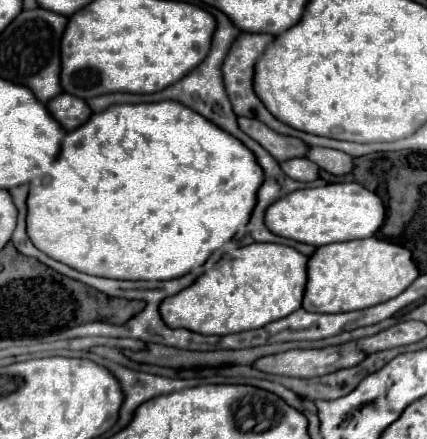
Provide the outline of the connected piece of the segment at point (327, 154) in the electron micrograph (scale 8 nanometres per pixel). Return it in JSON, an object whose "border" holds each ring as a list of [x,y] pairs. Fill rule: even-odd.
{"border":[[[310,148],[308,160],[312,160],[320,168],[324,168],[326,172],[336,174],[336,176],[348,174],[354,168],[352,156],[348,156],[346,152],[340,152],[340,150],[332,150],[332,148]]]}

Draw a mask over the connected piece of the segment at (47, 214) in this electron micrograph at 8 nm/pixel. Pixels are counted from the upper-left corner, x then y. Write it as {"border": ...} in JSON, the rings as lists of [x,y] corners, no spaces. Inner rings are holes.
{"border":[[[158,102],[158,104],[114,104],[104,112],[92,114],[90,120],[64,134],[64,142],[60,142],[60,154],[52,162],[48,174],[40,178],[38,171],[28,172],[38,174],[32,180],[30,196],[28,196],[28,236],[32,238],[38,250],[44,250],[54,260],[60,260],[80,272],[88,272],[92,276],[116,278],[116,280],[172,280],[188,274],[192,268],[202,266],[222,244],[226,244],[240,226],[248,224],[252,214],[252,206],[256,206],[256,190],[262,186],[264,170],[256,166],[254,154],[242,146],[238,138],[232,134],[224,134],[220,126],[212,126],[206,118],[200,118],[188,106],[180,106],[180,102]]]}

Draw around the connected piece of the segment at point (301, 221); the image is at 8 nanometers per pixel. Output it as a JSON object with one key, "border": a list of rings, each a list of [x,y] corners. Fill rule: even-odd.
{"border":[[[356,182],[328,184],[322,188],[296,190],[276,200],[266,210],[266,226],[278,236],[306,242],[312,246],[326,246],[332,242],[346,242],[374,236],[384,224],[384,214],[386,210],[382,200],[364,186]]]}

